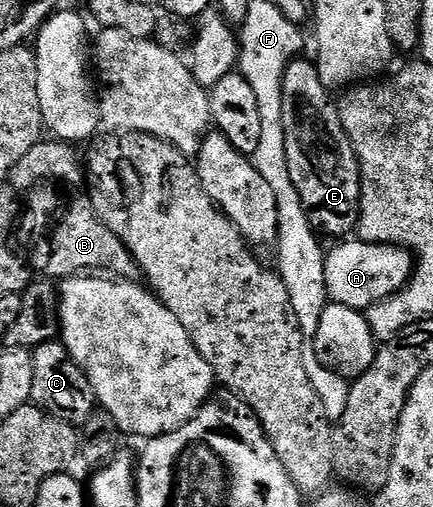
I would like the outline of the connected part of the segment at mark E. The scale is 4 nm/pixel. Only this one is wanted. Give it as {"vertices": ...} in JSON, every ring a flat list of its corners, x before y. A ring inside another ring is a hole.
{"vertices":[[300,57,291,60,290,65,285,69,285,77,283,78,283,128,285,129,285,151,286,157,289,161,289,173,293,185,297,189,297,193,303,202,303,208,307,210,307,216,311,218,311,226,315,228,316,232,327,235,343,235,339,237,347,237,350,231,354,232,359,226,359,198,363,192,363,181,359,178,359,158,353,149,353,141,349,137,349,133,345,133,345,125,339,116,339,108,336,100,331,100,332,92,324,85,319,76,319,68,314,62,311,63,307,57]]}

